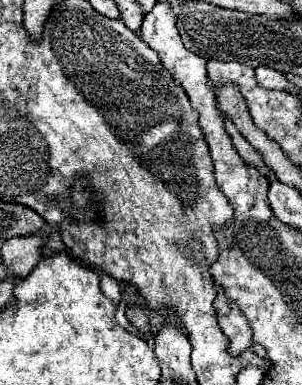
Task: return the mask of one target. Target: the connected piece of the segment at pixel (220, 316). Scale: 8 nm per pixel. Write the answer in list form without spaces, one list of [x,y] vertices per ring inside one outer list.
[[[217,285],[217,299],[215,299],[215,311],[217,311],[217,323],[221,331],[229,337],[229,353],[239,355],[245,349],[251,347],[251,327],[243,313],[239,309],[233,309],[229,305],[229,299],[223,291],[223,287]]]

